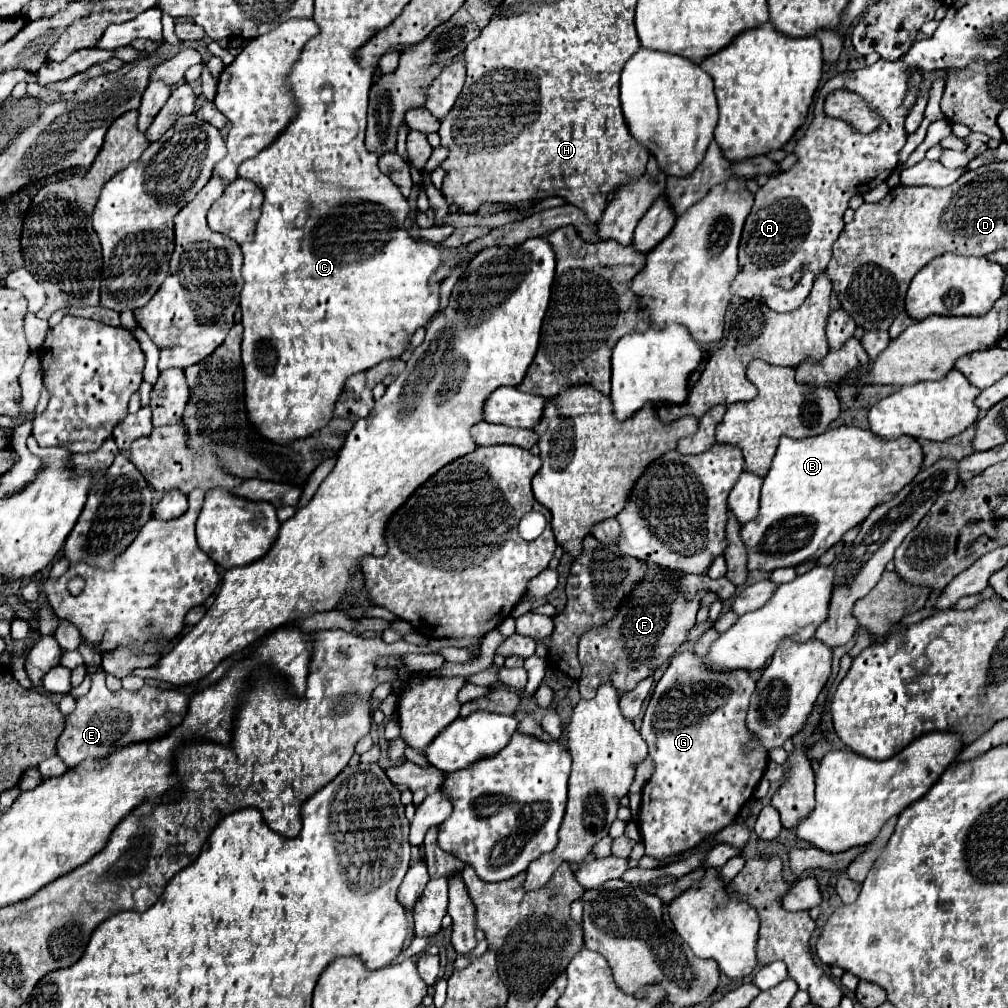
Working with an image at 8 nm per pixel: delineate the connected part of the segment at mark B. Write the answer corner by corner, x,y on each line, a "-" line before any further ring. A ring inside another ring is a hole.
844,425
800,441
782,437
772,467
764,477
758,517
740,527
740,537
748,549
748,571
760,569
770,573
778,567
796,567
810,559
816,561
834,543
838,543
848,529
862,523
878,503
890,499
910,483
920,471
920,463
922,449
918,441
904,435
894,441
884,441
868,429

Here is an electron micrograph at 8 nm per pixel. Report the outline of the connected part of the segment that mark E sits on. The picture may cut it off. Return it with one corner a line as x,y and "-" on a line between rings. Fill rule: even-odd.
90,669
92,687
84,697
76,699
76,709
72,715
66,715
66,727
58,737
58,757
66,763
68,769
74,769
84,759
104,759
116,749
130,747
136,743
150,743
168,735
178,727
188,713
188,695
178,689
160,689
144,685
138,691
110,691
104,683
104,673

